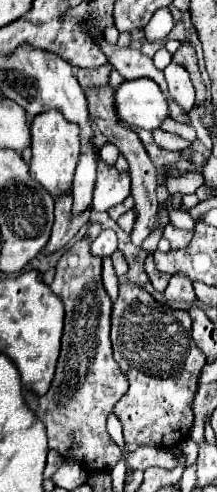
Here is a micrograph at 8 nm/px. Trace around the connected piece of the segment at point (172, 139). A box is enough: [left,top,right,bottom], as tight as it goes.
[152,129,190,149]

